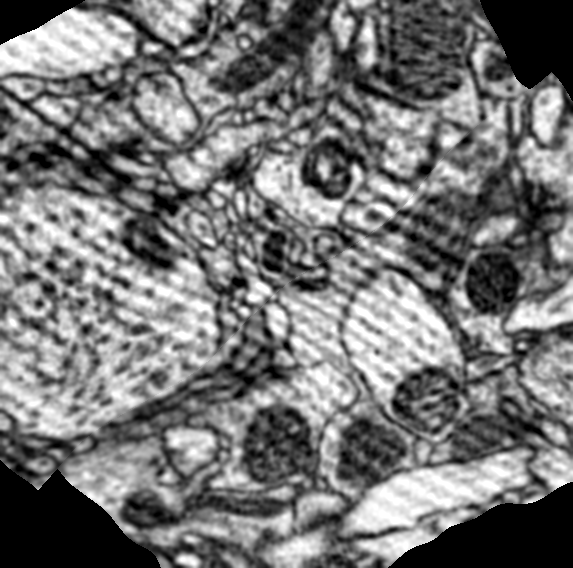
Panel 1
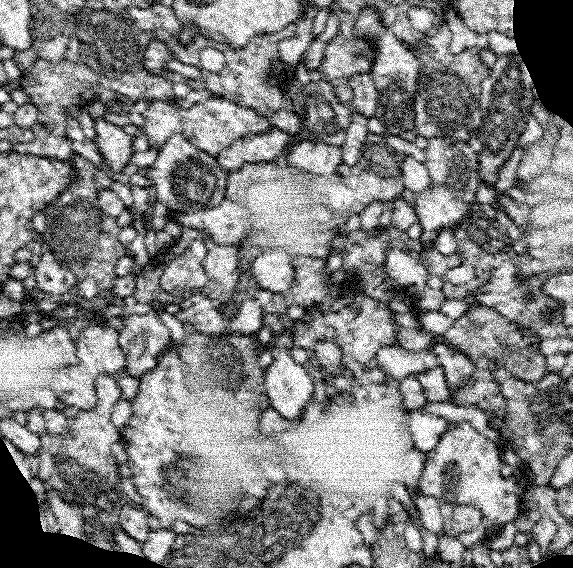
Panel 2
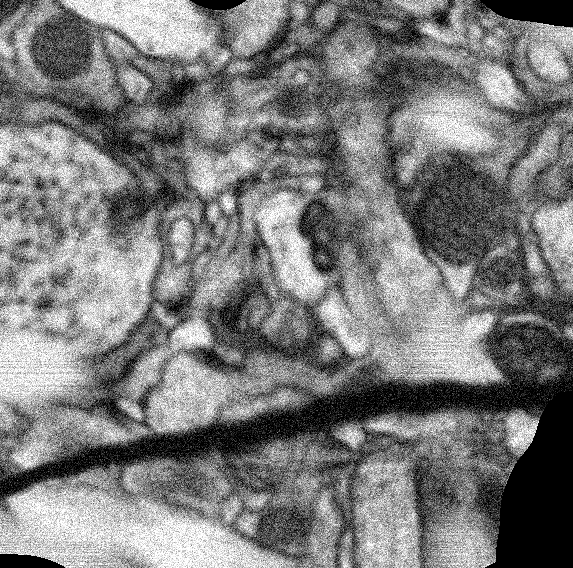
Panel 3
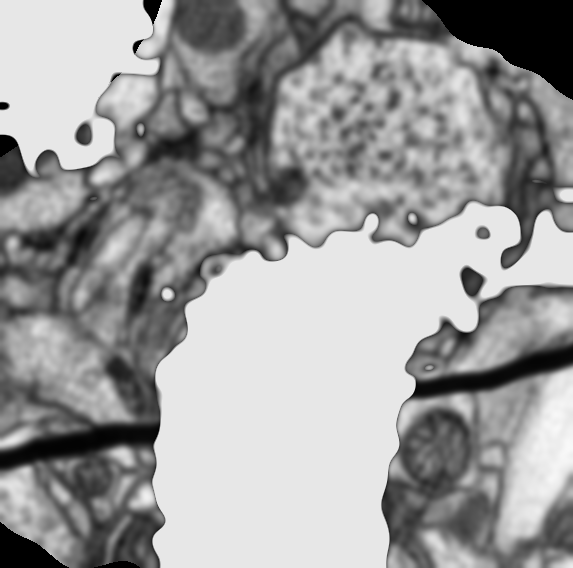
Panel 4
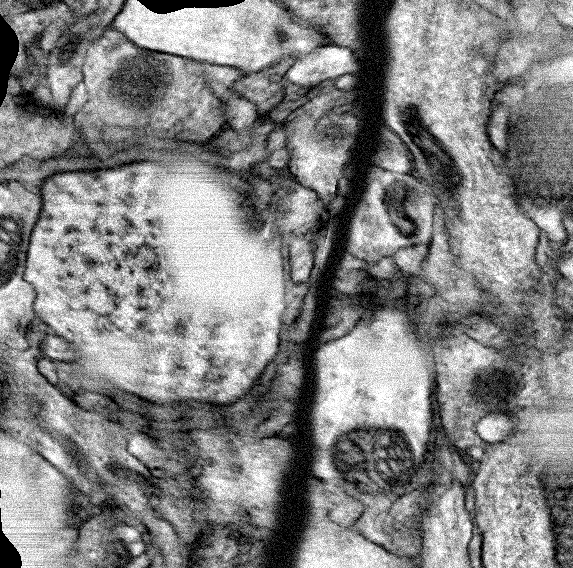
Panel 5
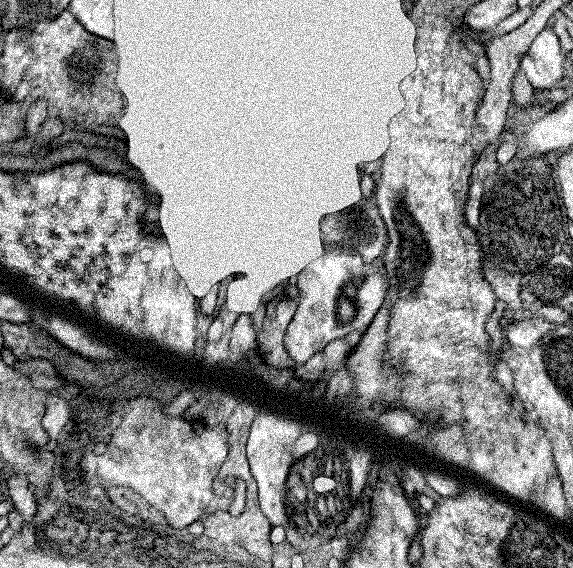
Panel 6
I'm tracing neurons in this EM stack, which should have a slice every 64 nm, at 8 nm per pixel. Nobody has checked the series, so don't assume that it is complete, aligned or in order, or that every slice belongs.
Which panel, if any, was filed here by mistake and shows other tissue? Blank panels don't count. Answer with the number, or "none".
2

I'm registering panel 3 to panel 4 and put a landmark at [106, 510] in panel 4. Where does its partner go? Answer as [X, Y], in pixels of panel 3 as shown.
[513, 299]

